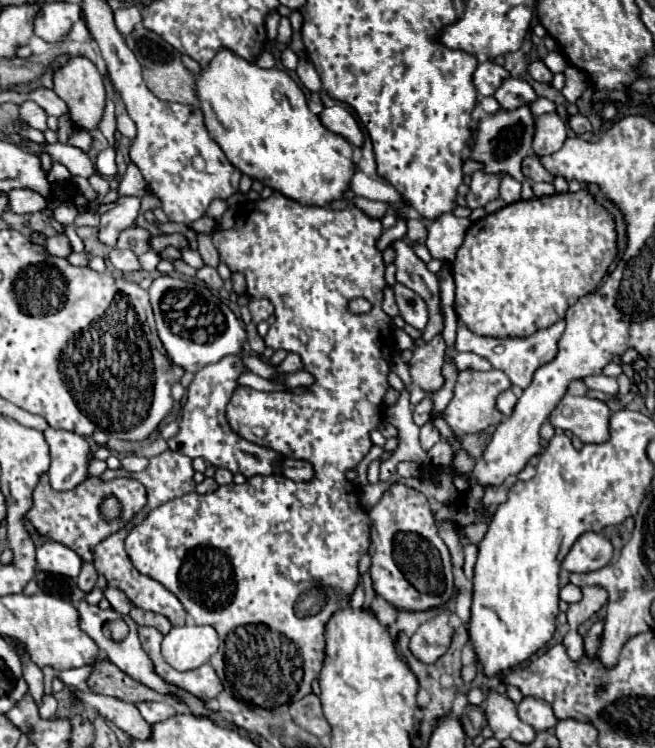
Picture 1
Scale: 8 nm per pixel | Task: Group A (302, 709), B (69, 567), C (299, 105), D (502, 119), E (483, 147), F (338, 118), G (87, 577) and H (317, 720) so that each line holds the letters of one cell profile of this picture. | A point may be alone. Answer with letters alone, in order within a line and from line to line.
A H
B
C
D E
F
G

